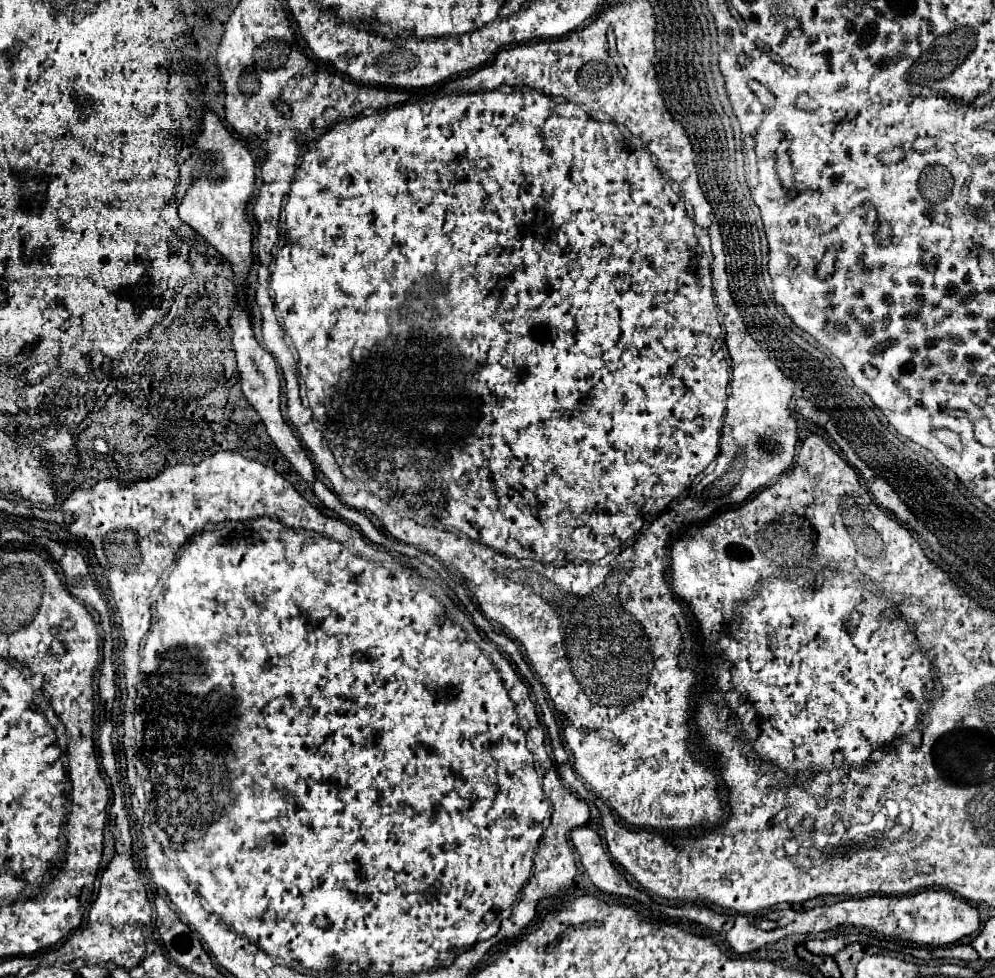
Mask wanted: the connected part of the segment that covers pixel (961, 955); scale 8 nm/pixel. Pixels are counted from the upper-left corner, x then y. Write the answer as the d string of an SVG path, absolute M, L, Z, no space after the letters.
M949 945L943 949L945 957L955 957L955 959L963 959L963 961L975 961L979 959L977 951L971 945Z

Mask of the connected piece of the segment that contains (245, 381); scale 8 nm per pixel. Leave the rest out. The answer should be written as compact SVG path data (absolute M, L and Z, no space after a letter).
M235 297L235 303L231 305L231 315L229 315L229 327L231 327L231 337L233 337L233 349L237 355L237 369L239 369L239 377L241 377L241 389L245 399L253 405L253 409L259 413L261 421L267 427L269 437L273 439L275 447L283 453L283 457L295 467L295 471L307 481L313 483L311 479L315 479L315 471L313 471L313 463L307 455L307 451L303 449L301 441L293 435L293 431L289 429L289 425L283 421L281 411L279 411L279 375L277 375L277 367L275 367L275 359L255 341L253 331L251 331L251 321L249 321L249 311L245 307L241 307L239 299Z

